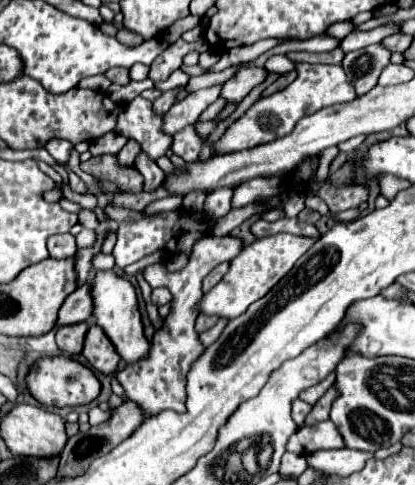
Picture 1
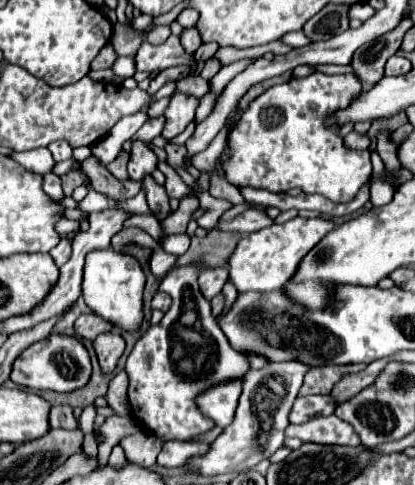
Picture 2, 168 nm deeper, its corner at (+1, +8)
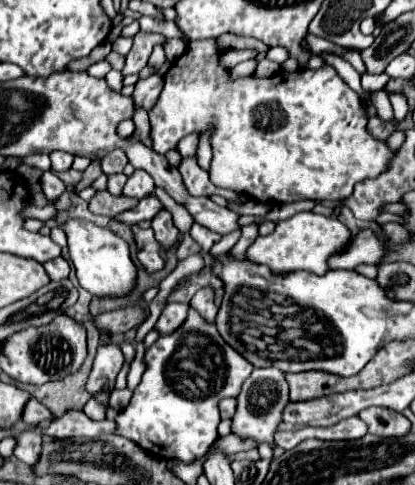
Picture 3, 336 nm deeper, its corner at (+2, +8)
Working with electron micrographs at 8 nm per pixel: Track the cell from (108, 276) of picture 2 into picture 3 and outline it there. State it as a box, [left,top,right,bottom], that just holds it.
[62,218,136,296]

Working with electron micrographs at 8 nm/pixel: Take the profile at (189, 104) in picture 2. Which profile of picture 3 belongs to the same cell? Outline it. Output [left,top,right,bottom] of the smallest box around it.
[148,38,396,204]

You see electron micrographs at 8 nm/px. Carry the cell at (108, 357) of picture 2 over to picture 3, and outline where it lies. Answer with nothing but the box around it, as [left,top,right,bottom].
[86,344,124,394]

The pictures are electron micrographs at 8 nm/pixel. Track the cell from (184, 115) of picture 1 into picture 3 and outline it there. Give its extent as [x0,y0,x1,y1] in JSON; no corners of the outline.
[100,150,128,176]

